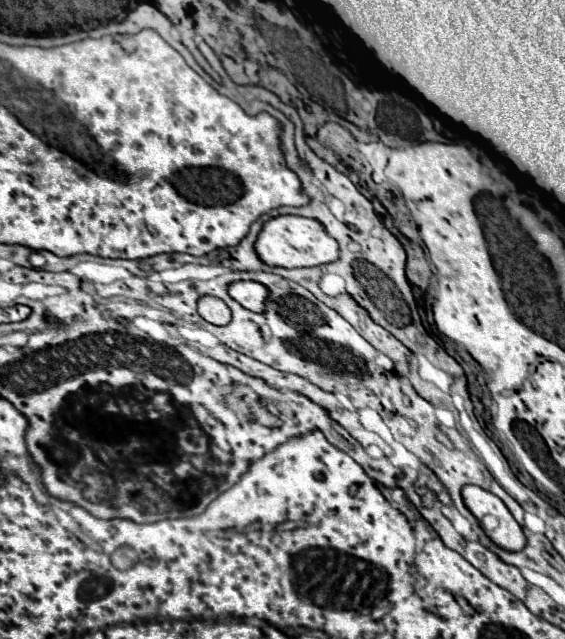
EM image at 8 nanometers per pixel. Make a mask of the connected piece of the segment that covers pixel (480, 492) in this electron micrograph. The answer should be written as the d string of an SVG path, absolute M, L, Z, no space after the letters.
M466 485L462 489L462 497L466 507L476 515L476 519L496 545L506 551L522 551L526 547L526 535L522 527L512 517L502 499L478 485Z

